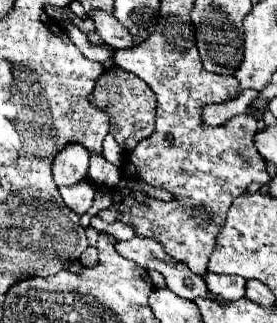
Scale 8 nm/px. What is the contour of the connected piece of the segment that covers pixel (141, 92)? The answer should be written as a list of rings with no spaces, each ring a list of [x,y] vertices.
[[[111,68],[103,72],[95,84],[97,86],[93,88],[93,94],[89,94],[89,102],[95,108],[109,114],[111,118],[109,132],[119,142],[123,152],[131,152],[141,140],[149,138],[155,128],[155,104],[157,102],[155,102],[153,90],[141,78],[133,76],[131,72],[123,72],[121,68]]]

